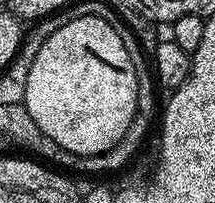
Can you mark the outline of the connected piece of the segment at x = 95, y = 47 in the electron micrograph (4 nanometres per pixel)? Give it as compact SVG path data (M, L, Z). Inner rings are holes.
M75 17L75 21L67 21L63 29L55 29L55 33L43 41L43 49L35 53L35 61L31 61L23 105L27 113L31 113L31 121L35 121L55 145L71 153L102 155L119 145L139 110L135 65L131 65L131 57L119 33L115 33L103 17Z

